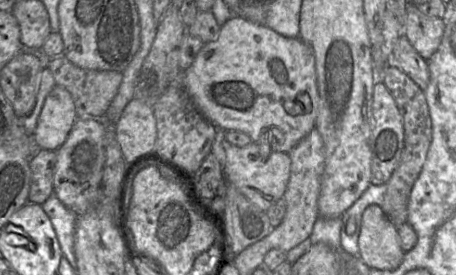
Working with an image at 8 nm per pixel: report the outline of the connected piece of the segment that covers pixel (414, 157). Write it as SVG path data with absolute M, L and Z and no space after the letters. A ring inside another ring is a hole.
M389 63L382 73L381 80L393 95L403 117L404 149L401 161L386 183L387 190L380 206L398 228L398 226L407 223L411 190L422 170L432 140L432 122L424 91L397 65Z

